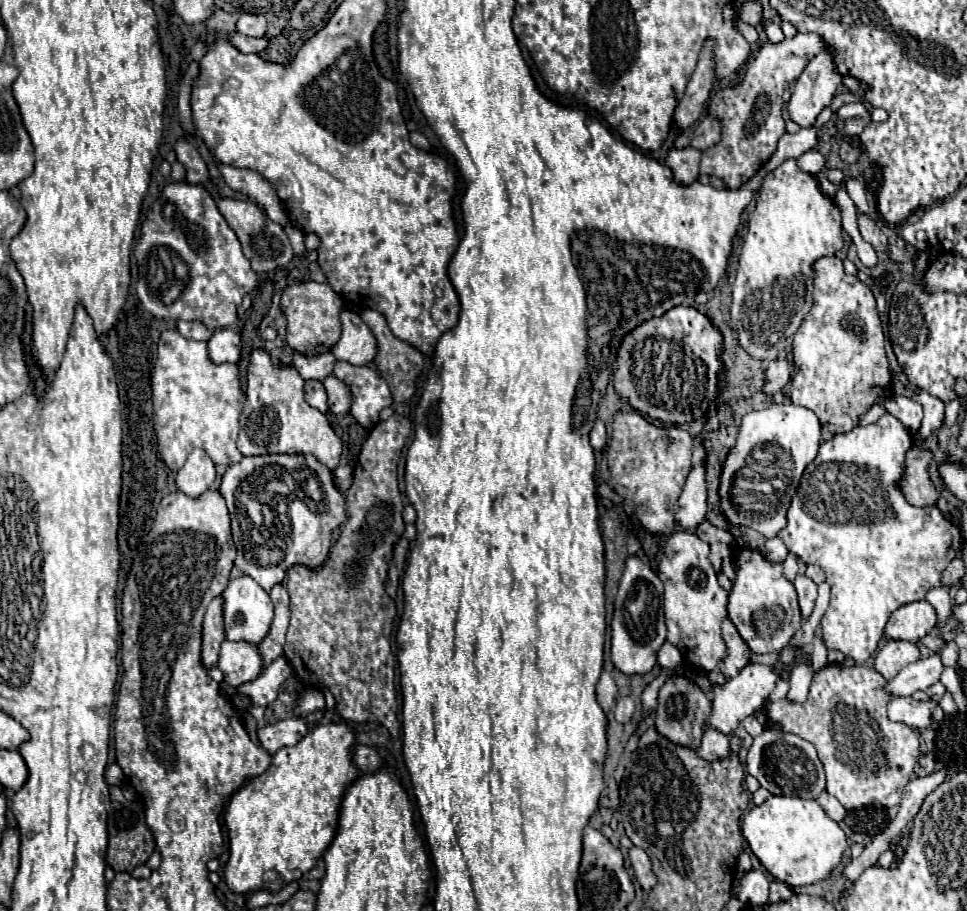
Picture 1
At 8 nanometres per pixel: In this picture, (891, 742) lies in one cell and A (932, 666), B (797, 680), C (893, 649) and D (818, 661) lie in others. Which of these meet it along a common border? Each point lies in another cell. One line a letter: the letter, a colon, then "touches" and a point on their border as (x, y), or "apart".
A: touches (888, 690)
B: touches (807, 694)
C: touches (879, 672)
D: touches (821, 668)

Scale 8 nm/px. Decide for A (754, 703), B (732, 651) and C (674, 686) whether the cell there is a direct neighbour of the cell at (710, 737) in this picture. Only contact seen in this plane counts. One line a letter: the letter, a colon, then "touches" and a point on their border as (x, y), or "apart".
A: touches (717, 730)
B: apart
C: touches (701, 738)

